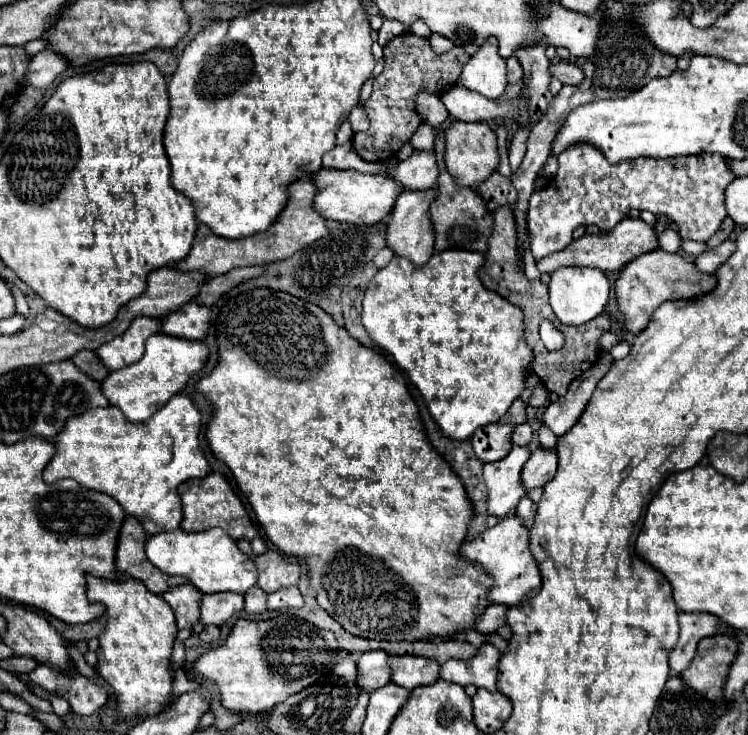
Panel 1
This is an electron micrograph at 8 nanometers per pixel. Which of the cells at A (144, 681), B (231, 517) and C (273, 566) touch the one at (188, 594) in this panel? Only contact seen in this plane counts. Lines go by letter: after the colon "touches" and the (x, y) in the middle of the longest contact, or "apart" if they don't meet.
A: touches (173, 613)
B: apart
C: apart

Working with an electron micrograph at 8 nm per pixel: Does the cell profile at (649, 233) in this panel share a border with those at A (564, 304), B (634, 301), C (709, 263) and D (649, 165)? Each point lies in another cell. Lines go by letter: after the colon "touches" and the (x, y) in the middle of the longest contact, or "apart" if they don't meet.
A: touches (580, 266)
B: touches (637, 257)
C: apart
D: touches (556, 252)

